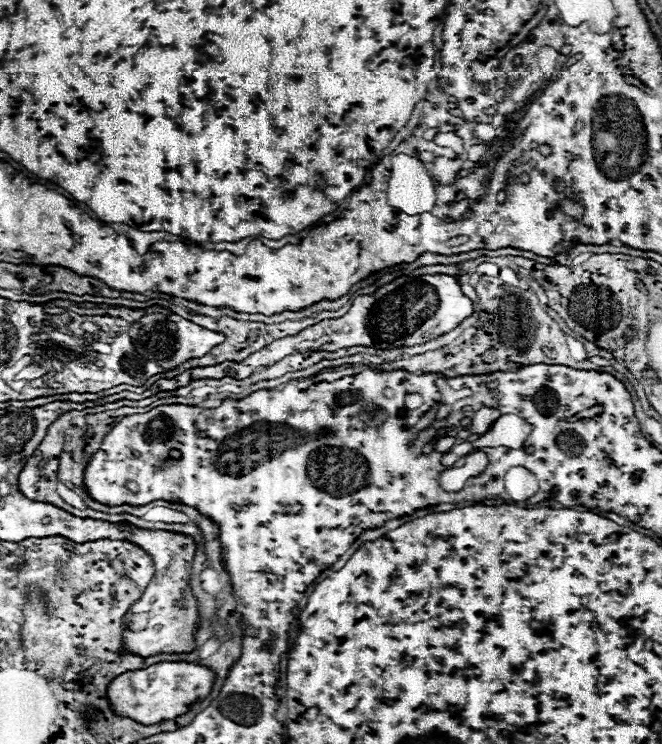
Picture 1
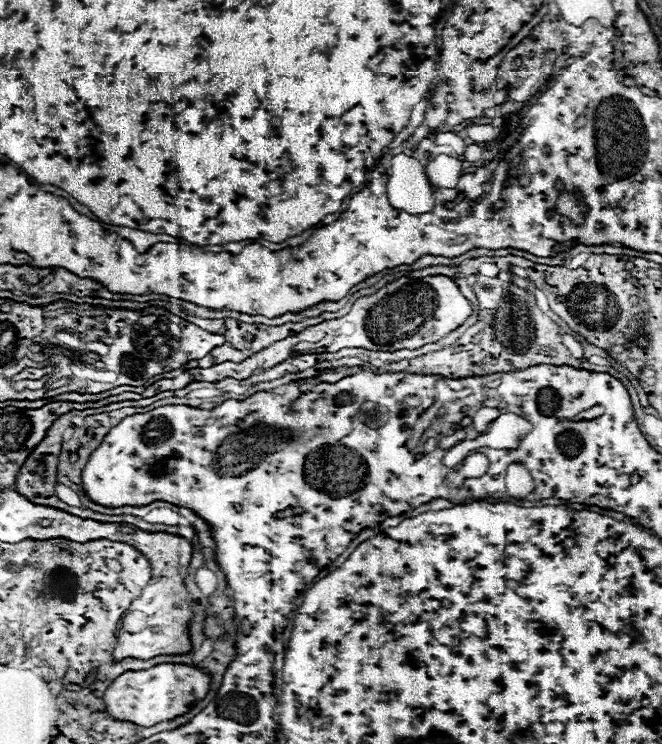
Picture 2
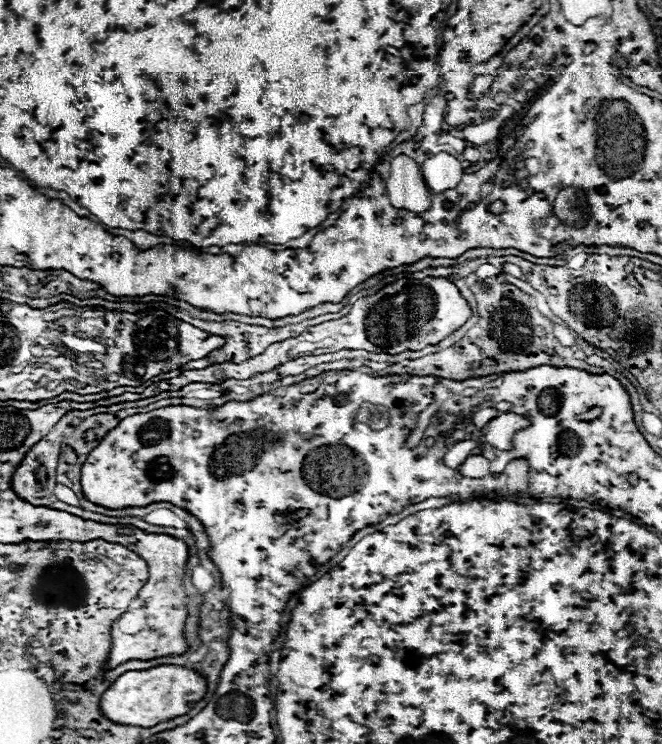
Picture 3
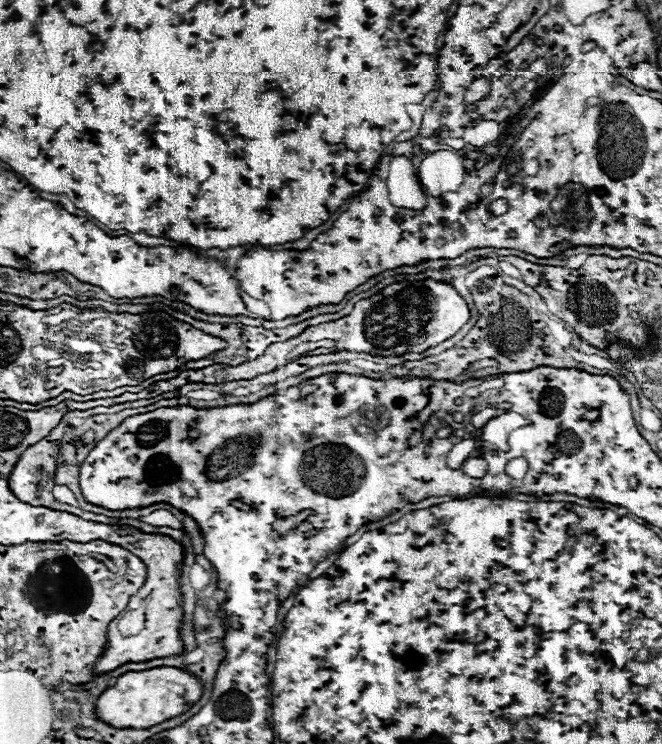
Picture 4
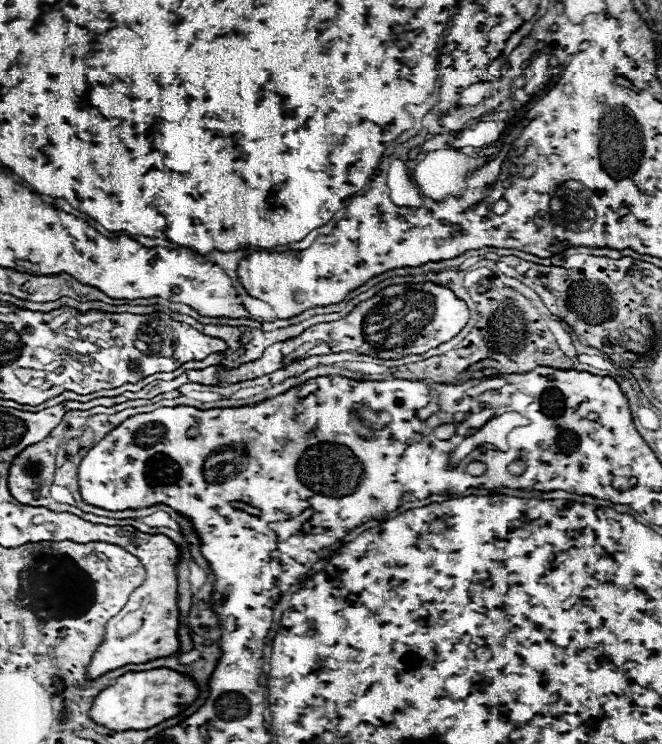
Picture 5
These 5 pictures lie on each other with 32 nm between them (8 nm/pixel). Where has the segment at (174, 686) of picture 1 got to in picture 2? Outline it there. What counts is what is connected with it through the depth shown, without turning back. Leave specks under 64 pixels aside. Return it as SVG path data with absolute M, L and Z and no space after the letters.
M156 664L148 670L128 670L120 674L104 692L106 710L118 718L138 726L154 726L162 720L172 720L190 710L210 690L212 676L202 668L188 664Z

